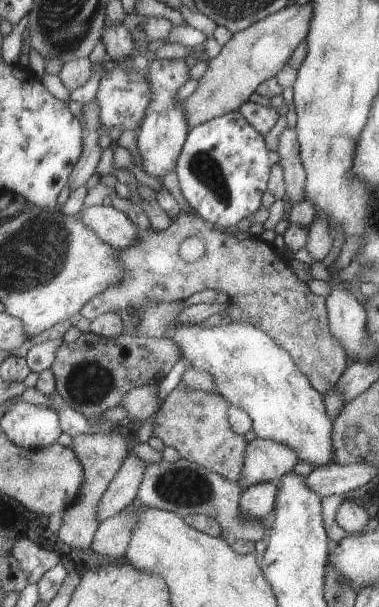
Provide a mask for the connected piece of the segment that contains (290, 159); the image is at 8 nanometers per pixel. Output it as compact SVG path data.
M287 128L280 139L277 151L280 154L279 164L284 168L288 196L286 199L292 204L297 204L307 199L305 192L307 173L300 153L300 142L296 129Z

